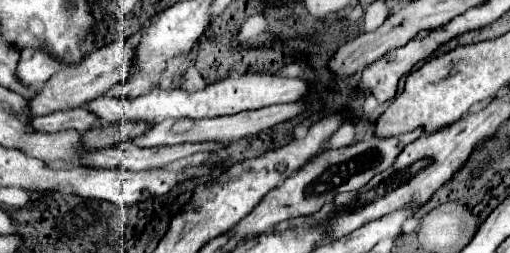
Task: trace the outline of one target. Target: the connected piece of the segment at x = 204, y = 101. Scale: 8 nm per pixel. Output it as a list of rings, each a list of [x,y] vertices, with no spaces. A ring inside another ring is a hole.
[[[255,73],[255,75],[241,75],[241,77],[227,77],[215,83],[205,85],[197,91],[185,91],[185,89],[153,89],[147,95],[141,97],[115,97],[115,95],[103,95],[97,97],[83,107],[91,111],[93,115],[99,115],[103,123],[119,123],[119,121],[151,121],[159,123],[167,117],[189,117],[189,119],[203,119],[203,117],[221,117],[221,115],[233,115],[247,109],[261,109],[275,103],[293,103],[299,101],[303,95],[309,93],[309,83],[305,79],[293,79],[293,77],[279,77],[273,73]]]

